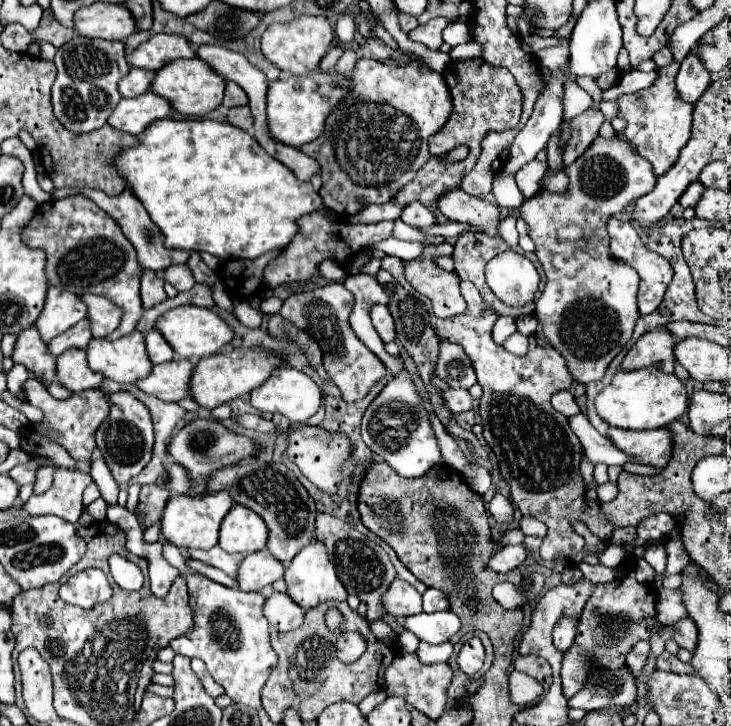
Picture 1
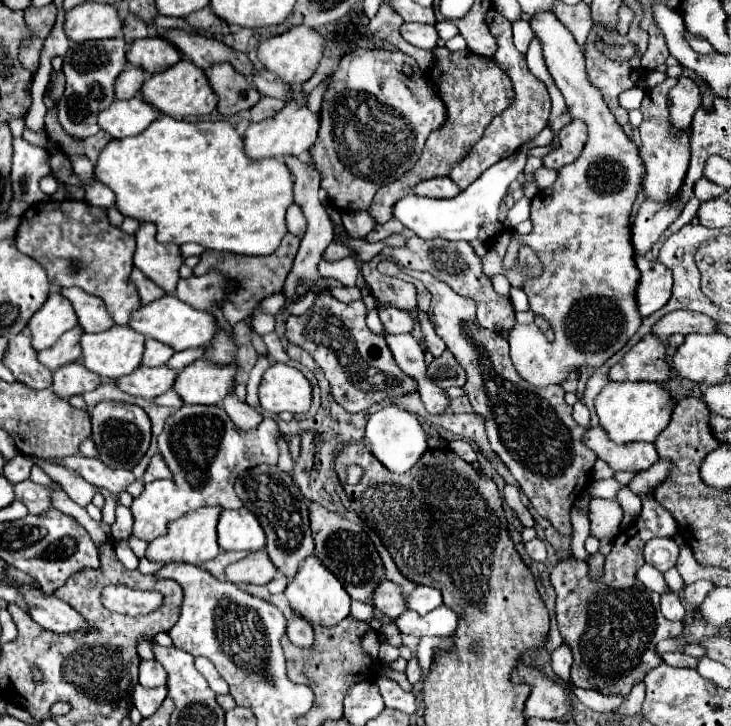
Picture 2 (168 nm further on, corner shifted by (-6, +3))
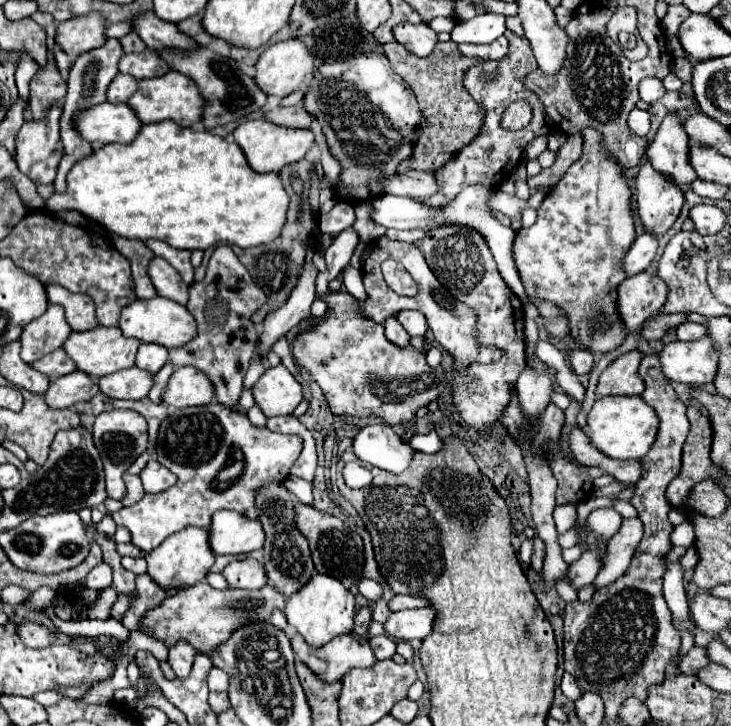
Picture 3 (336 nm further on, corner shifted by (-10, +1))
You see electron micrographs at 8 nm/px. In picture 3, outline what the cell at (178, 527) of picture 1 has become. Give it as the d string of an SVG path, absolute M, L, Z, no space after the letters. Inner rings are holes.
M191 526L165 538L161 546L145 554L145 560L147 560L147 574L153 578L153 582L157 582L157 586L161 586L163 590L183 590L187 586L199 584L207 576L209 568L215 562L215 554L209 548L207 528Z

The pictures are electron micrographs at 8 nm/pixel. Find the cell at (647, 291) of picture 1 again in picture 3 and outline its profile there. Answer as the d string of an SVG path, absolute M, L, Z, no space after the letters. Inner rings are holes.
M641 272L617 286L617 310L627 332L635 332L647 318L661 310L667 298L667 284L657 274Z

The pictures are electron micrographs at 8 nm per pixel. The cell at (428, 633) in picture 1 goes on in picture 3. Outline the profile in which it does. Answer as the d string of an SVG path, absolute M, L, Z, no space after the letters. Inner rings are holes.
M427 608L419 610L401 610L401 612L391 612L391 616L385 620L383 630L389 638L409 642L413 638L423 640L431 630L435 622L437 612Z

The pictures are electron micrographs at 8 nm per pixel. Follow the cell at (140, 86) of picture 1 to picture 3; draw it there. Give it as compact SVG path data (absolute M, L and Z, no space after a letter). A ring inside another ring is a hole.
M117 74L115 80L111 80L111 86L107 88L107 102L111 104L123 104L127 102L137 90L137 80L127 74Z

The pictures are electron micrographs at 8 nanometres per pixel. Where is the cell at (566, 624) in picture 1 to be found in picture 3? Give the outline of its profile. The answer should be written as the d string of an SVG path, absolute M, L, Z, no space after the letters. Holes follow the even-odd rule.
M567 672L563 674L563 680L561 680L561 686L559 686L559 688L561 688L561 692L563 692L569 700L573 700L573 702L575 702L575 700L579 700L579 696L583 694L583 692L579 690L579 686L577 686L575 678L573 678L571 674L567 674Z

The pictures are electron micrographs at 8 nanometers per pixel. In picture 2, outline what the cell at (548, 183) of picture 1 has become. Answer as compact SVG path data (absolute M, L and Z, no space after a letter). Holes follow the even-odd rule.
M539 168L537 172L535 172L535 182L537 182L537 186L543 190L543 188L549 188L555 180L557 180L557 172L555 170L547 170L547 168Z

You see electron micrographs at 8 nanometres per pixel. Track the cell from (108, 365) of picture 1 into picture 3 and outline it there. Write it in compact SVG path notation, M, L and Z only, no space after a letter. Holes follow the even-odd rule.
M93 328L93 330L85 330L85 332L71 332L69 338L63 344L65 354L75 362L77 370L89 374L91 378L101 378L107 374L113 374L117 370L125 370L135 366L135 354L139 348L139 340L137 338L125 338L121 334L119 328Z

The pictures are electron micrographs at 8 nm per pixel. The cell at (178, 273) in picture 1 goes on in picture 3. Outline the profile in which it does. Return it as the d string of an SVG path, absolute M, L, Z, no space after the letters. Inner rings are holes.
M217 246L209 260L205 278L201 282L193 282L189 288L187 310L197 322L197 334L191 342L169 350L169 362L173 368L195 366L207 374L207 378L211 378L211 384L215 386L215 402L221 402L229 408L237 406L243 390L243 376L255 354L257 342L257 330L251 322L251 316L265 302L267 296L253 282L235 252L229 246Z

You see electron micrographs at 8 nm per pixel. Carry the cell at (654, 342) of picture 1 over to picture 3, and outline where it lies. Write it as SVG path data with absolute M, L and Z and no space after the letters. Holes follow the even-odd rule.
M631 350L613 360L599 376L597 396L639 396L645 388L637 374L641 358L641 352Z

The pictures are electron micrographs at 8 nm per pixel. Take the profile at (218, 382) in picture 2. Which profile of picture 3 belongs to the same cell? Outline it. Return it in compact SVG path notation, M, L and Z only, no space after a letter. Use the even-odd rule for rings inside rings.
M183 366L171 374L163 392L163 404L175 408L205 406L211 402L213 394L213 384L203 372L191 366Z

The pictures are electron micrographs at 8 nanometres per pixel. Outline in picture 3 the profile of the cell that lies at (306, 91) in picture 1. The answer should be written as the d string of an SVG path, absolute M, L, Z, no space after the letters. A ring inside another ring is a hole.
M249 120L249 122L239 124L233 132L233 138L241 146L241 150L245 152L249 166L255 172L263 172L263 174L265 172L279 172L283 166L305 158L307 150L313 146L313 132L311 130L283 128L283 126L267 124L265 120Z

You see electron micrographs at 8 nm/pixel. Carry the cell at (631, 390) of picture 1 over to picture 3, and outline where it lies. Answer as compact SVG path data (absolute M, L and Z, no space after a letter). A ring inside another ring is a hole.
M605 396L599 398L587 414L587 426L583 430L587 432L591 446L595 446L601 454L615 460L631 460L647 454L659 430L659 418L641 396Z

